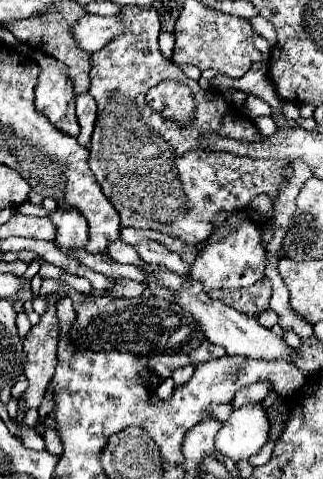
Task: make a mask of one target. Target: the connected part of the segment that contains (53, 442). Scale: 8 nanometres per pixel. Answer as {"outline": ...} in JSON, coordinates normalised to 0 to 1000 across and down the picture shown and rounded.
{"outline":[[[121,871],[127,883],[139,885],[139,904],[133,916],[139,921],[142,937],[167,950],[189,952],[195,946],[195,927],[189,923],[183,904],[176,898],[146,889],[139,875],[142,871]]]}

